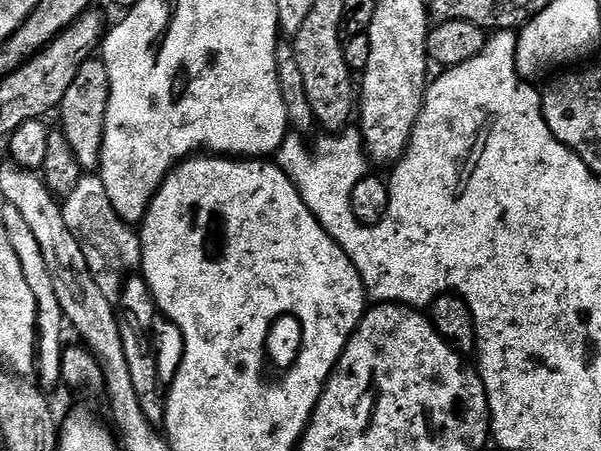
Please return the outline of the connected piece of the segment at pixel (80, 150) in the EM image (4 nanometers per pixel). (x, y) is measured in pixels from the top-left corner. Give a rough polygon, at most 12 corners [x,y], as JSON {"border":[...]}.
{"border":[[90,57],[61,101],[61,136],[82,172],[101,166],[109,78]]}

